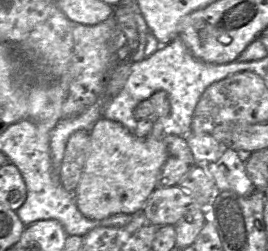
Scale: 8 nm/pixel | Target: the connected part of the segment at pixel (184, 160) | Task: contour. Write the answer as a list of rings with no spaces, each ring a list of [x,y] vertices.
[[[167,131],[163,136],[168,157],[162,167],[156,188],[178,186],[182,178],[197,166],[184,136]]]

